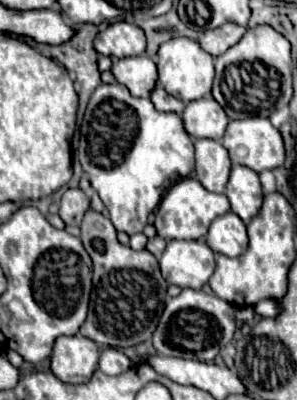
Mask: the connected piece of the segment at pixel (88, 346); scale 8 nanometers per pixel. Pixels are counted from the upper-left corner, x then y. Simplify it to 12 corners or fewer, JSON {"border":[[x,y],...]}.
{"border":[[57,338],[51,372],[69,384],[87,382],[99,360],[93,340]]}

